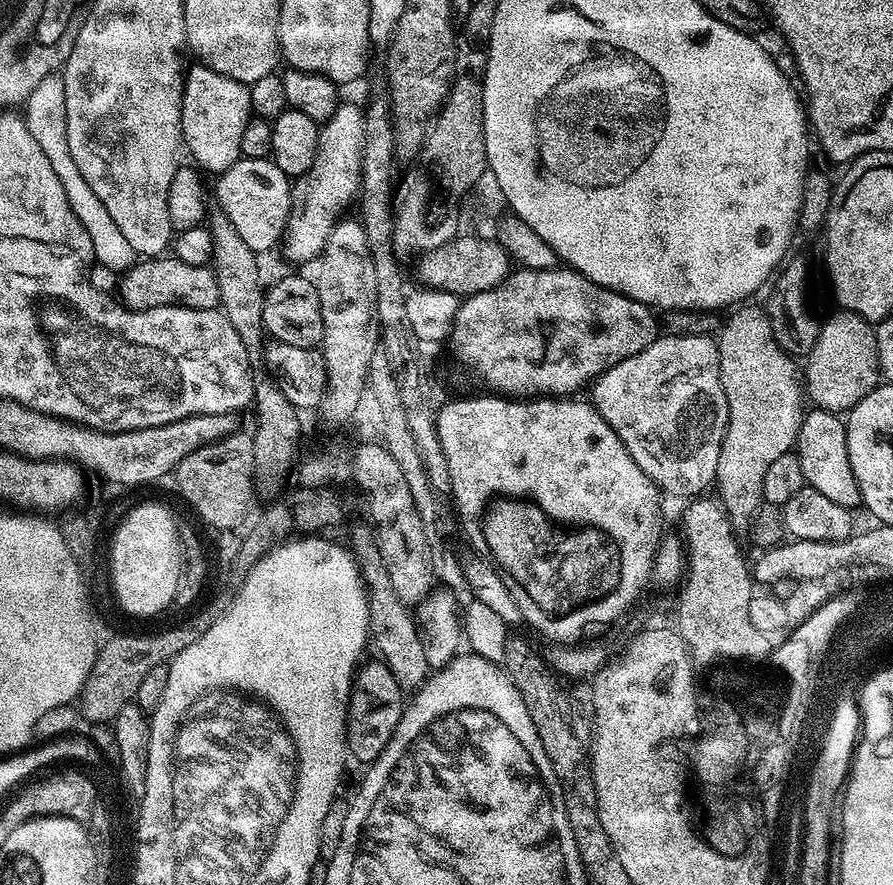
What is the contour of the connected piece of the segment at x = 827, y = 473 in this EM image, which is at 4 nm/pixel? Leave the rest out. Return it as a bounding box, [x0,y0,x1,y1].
[794,407,861,510]

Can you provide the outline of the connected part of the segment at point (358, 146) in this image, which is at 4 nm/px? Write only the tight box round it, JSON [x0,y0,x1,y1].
[286,103,364,262]

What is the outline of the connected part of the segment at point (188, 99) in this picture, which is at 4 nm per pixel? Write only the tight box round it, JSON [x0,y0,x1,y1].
[180,62,254,174]

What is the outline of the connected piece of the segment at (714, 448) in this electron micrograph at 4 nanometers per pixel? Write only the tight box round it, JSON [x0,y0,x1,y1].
[590,334,728,498]

